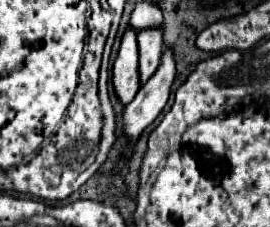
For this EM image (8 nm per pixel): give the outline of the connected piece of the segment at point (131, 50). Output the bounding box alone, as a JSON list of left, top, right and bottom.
[113,27,139,105]

